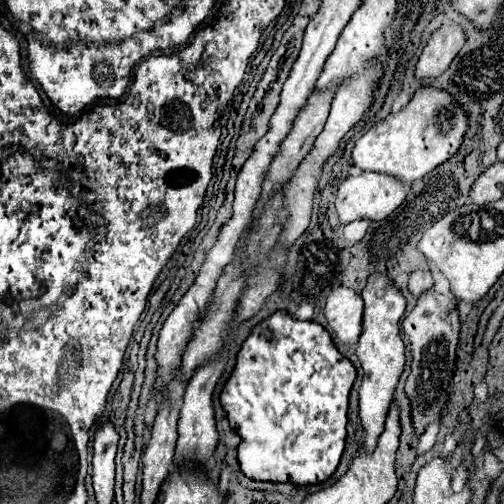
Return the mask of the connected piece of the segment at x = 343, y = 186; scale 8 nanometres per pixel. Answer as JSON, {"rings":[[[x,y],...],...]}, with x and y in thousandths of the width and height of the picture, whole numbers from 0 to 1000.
{"rings":[[[702,335],[671,371],[667,383],[667,419],[679,442],[694,442],[706,435],[734,435],[734,438],[758,438],[766,435],[802,395],[810,391],[813,367],[794,363],[794,355],[778,355],[778,347],[746,347],[730,339]]]}

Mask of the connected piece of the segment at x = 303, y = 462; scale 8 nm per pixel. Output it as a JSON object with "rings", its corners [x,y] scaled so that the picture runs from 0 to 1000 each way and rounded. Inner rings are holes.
{"rings":[[[548,617],[536,625],[528,637],[508,645],[496,661],[496,669],[484,677],[480,692],[472,696],[468,708],[468,728],[456,744],[456,752],[444,764],[444,776],[437,780],[437,800],[444,815],[452,819],[456,847],[476,863],[476,883],[472,883],[472,919],[476,931],[488,946],[508,950],[508,954],[544,954],[544,958],[583,958],[583,962],[619,962],[619,958],[639,958],[647,954],[671,927],[679,895],[683,895],[683,875],[687,875],[687,819],[690,819],[690,780],[698,772],[698,760],[706,752],[706,732],[702,724],[667,692],[667,685],[655,673],[655,661],[627,637],[595,637],[583,633],[571,617]]]}

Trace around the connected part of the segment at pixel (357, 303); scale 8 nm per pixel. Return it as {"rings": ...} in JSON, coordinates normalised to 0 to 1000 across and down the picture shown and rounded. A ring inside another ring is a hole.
{"rings":[[[659,573],[647,593],[643,625],[679,681],[706,681],[718,657],[718,593],[702,573]]]}

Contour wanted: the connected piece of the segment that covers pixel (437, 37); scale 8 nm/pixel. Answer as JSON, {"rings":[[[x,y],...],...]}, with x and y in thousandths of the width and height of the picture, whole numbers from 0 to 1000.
{"rings":[[[889,46],[885,54],[865,58],[825,125],[825,153],[869,153],[893,133],[921,85],[925,69],[909,46]]]}

